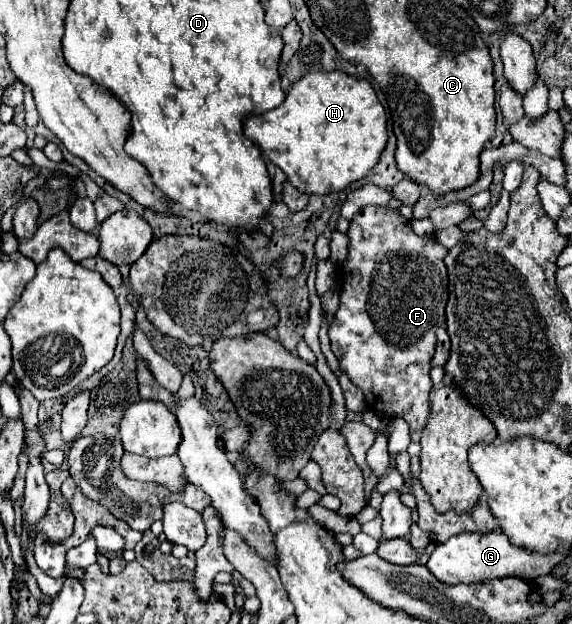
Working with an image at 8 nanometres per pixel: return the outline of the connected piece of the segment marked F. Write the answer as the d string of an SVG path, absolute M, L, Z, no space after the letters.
M363 207L361 213L357 213L351 221L351 227L347 231L349 235L349 255L347 259L343 261L343 265L337 269L339 273L339 283L341 283L341 305L335 313L335 319L333 323L329 325L329 339L331 339L331 351L337 355L339 363L341 363L341 369L349 375L349 379L353 381L353 385L357 385L363 395L365 395L365 401L369 405L369 409L373 409L375 413L387 417L387 419L393 419L393 417L401 417L407 421L411 433L415 431L421 431L425 427L425 421L427 421L427 413L429 413L429 393L431 393L431 379L429 379L429 361L433 357L433 351L435 351L435 331L437 327L445 325L445 303L447 303L447 267L445 267L445 255L447 255L447 249L435 239L435 237L419 237L413 233L411 225L407 219L399 217L397 211L389 209L389 207Z

